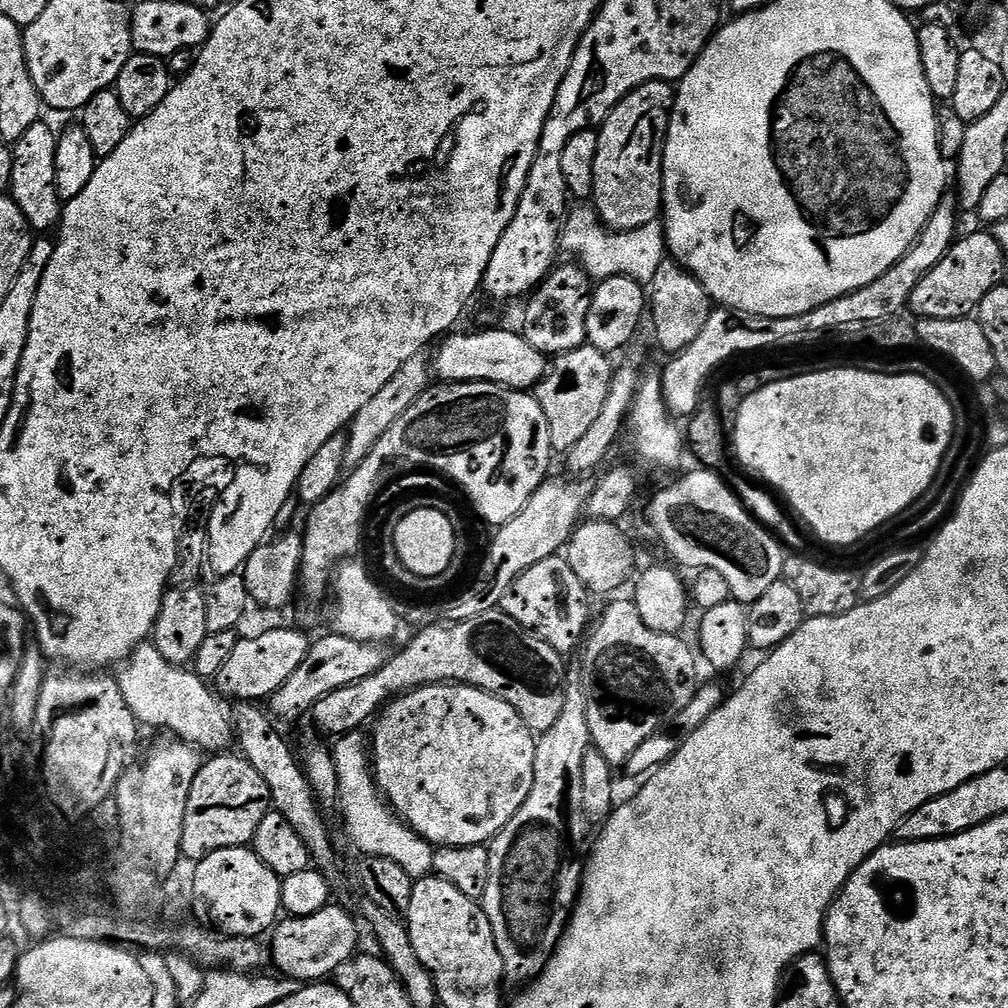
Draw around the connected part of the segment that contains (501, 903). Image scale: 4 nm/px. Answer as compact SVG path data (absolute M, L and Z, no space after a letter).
M569 671L566 680L568 685L564 689L562 715L558 717L558 722L554 722L554 726L550 726L550 730L539 733L536 742L534 786L530 786L530 794L526 794L526 802L522 802L518 814L514 814L514 818L510 818L510 822L506 822L506 826L502 826L499 834L488 844L490 875L486 878L482 907L490 922L490 930L494 930L498 954L502 954L504 975L511 983L513 980L520 984L516 986L524 986L535 980L550 962L568 928L572 909L576 907L586 867L582 758L586 758L588 749L592 747L592 735L586 718L586 694L581 683L581 673Z

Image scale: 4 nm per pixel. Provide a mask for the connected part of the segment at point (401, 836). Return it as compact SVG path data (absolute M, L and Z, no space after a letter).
M349 734L339 737L332 748L334 766L338 770L338 805L340 804L340 816L344 819L344 832L348 835L348 840L364 856L377 856L378 858L390 858L390 862L398 862L406 874L410 874L413 881L422 879L432 872L434 866L434 848L428 841L409 828L397 813L393 812L387 799L376 787L374 773L370 767L370 748L365 737L360 734Z

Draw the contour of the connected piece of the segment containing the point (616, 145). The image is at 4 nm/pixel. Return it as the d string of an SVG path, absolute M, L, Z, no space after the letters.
M651 80L626 94L626 98L614 106L598 129L600 137L598 154L594 154L594 186L590 200L602 223L613 232L638 230L638 226L646 226L661 215L664 203L664 144L668 141L668 123L675 102L676 94L669 81Z

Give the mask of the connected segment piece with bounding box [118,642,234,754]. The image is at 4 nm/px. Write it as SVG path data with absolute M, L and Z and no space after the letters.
M151 642L141 644L120 670L120 693L141 725L165 728L168 731L165 733L199 748L204 754L224 754L231 749L228 747L233 747L231 715L219 704L221 701L217 693L195 671L166 662L166 658L158 654L155 644Z

